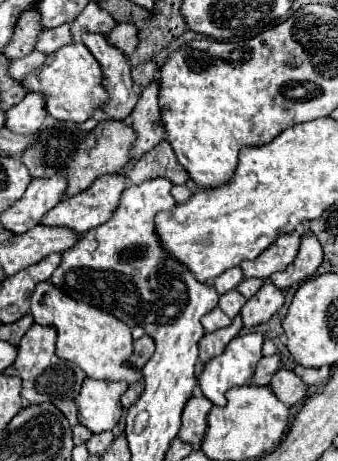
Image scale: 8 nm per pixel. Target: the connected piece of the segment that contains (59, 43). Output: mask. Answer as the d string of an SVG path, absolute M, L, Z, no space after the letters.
M61 25L55 29L47 29L39 41L37 41L37 49L43 53L55 53L57 49L65 47L67 43L73 41L73 35L69 33L69 25Z

